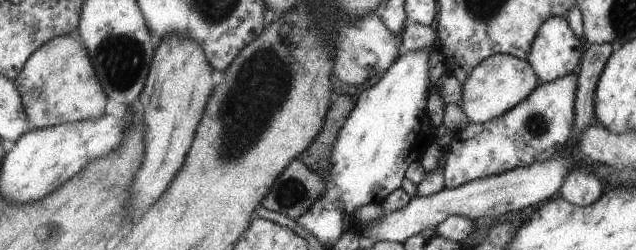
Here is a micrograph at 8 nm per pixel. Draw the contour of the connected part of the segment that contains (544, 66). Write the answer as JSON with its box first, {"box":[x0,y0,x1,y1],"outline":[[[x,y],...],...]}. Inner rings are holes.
{"box":[527,16,583,82],"outline":[[[555,16],[545,21],[539,28],[527,60],[541,82],[552,82],[566,77],[567,73],[573,73],[575,67],[579,65],[579,61],[582,61],[581,55],[583,54],[583,43],[575,37],[575,33],[567,25],[567,21]]]}

